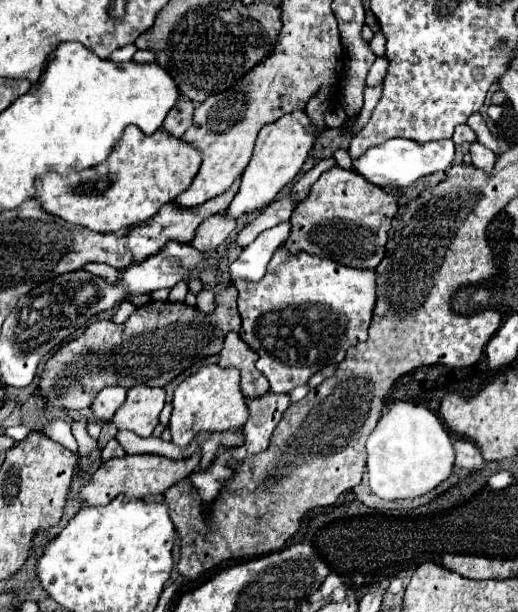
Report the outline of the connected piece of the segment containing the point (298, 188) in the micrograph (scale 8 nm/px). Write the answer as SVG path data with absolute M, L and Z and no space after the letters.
M323 159L323 161L319 161L311 171L307 171L307 173L293 185L293 189L291 189L291 197L293 197L295 205L299 205L299 203L309 195L311 185L319 179L321 173L325 173L325 171L331 169L331 167L335 167L335 161L333 161L333 159Z

